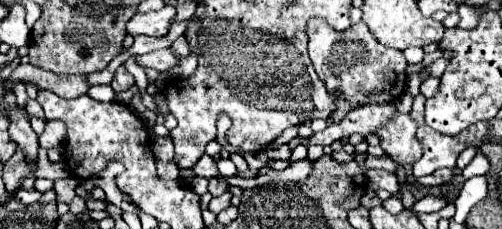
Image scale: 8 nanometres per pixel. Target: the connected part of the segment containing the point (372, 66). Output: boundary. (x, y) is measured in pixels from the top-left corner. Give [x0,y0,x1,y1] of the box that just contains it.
[307,20,407,122]

